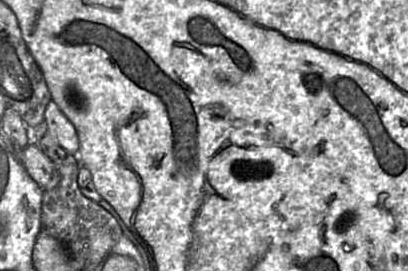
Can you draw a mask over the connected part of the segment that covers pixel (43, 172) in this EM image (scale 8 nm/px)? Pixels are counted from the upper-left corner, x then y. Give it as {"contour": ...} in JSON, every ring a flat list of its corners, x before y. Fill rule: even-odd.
{"contour":[[35,142,23,149,22,164,43,190,51,190,59,184,60,175,57,169]]}

